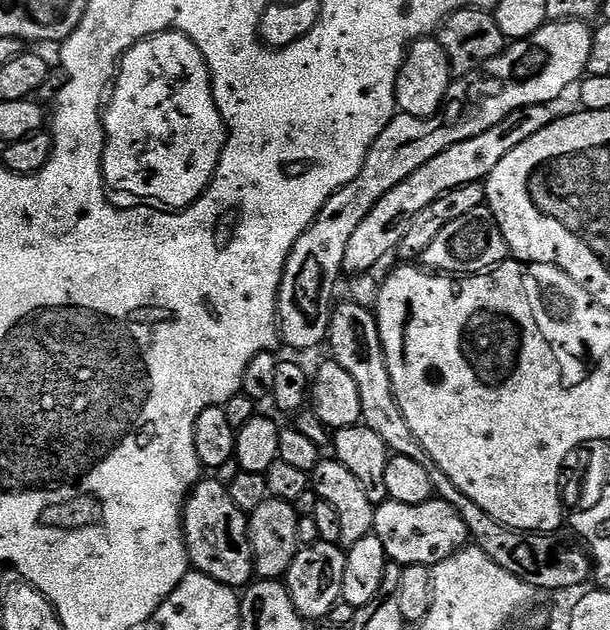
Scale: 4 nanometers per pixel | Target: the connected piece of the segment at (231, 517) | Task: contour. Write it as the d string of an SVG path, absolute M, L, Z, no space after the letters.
M213 477L202 478L201 482L190 490L183 512L183 530L192 570L201 571L207 577L234 589L244 588L254 578L253 550L249 544L249 520L246 512L237 508L235 501L231 501L229 489L217 484Z

